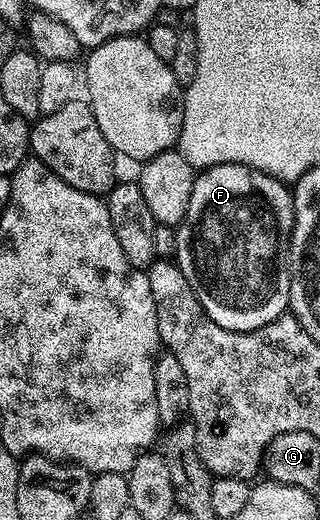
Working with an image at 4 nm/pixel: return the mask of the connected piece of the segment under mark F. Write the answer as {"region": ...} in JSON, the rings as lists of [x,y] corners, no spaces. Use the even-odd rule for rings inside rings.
{"region":[[[219,164],[213,168],[205,168],[199,173],[194,182],[194,190],[190,194],[190,210],[186,210],[186,218],[176,228],[176,254],[174,263],[177,268],[186,274],[186,282],[194,290],[198,302],[226,330],[235,332],[249,332],[255,328],[266,326],[266,322],[274,322],[274,318],[285,315],[288,306],[288,265],[286,263],[286,245],[288,237],[292,234],[292,219],[294,218],[294,202],[292,201],[292,188],[287,183],[270,174],[262,174],[250,166],[241,164]]]}

